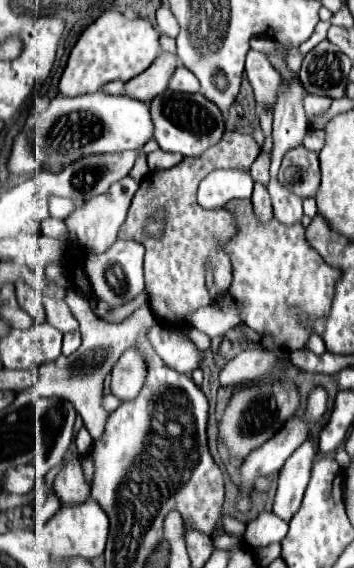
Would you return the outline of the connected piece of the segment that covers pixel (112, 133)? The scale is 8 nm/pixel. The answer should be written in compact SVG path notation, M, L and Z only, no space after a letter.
M105 92L83 94L77 98L57 96L49 102L49 108L41 114L27 118L31 136L31 152L41 162L71 164L89 154L139 150L153 138L153 120L145 102L129 96L111 96Z

